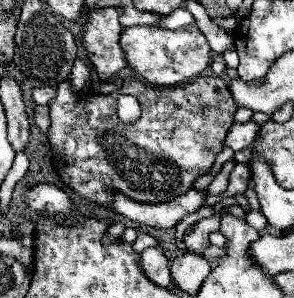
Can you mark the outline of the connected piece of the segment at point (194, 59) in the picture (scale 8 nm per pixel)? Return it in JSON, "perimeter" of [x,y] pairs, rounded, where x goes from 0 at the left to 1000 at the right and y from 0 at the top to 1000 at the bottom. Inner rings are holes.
{"perimeter":[[[446,87],[412,107],[405,148],[425,174],[432,221],[527,289],[595,289],[663,262],[711,221],[718,201],[704,128],[670,87],[629,87],[609,101],[568,101],[541,87]]]}

